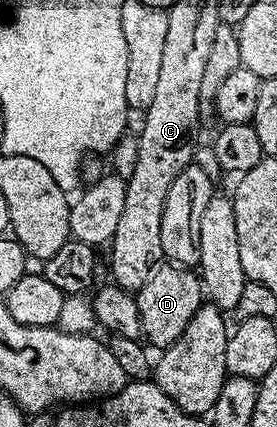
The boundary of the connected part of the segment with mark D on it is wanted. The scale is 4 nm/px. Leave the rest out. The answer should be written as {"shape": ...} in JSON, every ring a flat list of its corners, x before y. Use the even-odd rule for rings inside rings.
{"shape":[[160,264,153,269,146,284,135,291,135,296,141,335,149,347,163,348,174,344,174,340,178,340,178,336,186,332,186,324,190,324,194,312,198,312,202,304,202,283,199,273,191,269,175,264]]}

